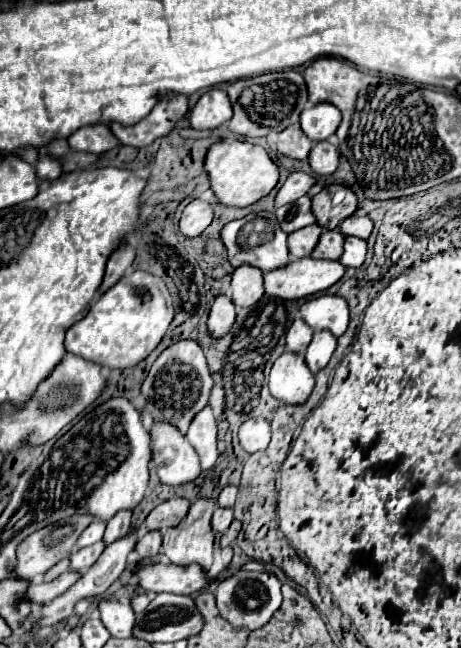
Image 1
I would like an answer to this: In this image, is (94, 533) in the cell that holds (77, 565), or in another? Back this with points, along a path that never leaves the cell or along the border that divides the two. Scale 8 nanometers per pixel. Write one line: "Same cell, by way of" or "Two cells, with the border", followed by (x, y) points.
Two cells, with the border (77, 549), (92, 546), (93, 544), (96, 544), (97, 542), (100, 542), (103, 539)

